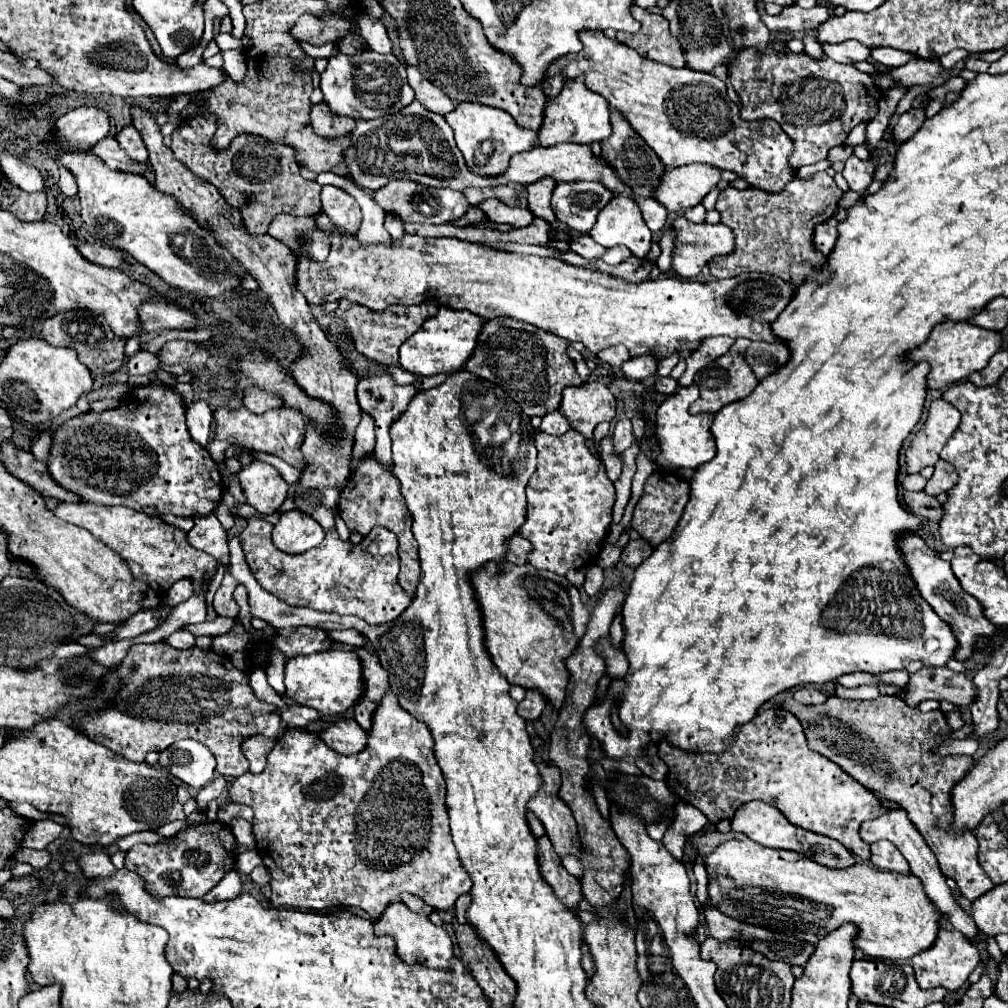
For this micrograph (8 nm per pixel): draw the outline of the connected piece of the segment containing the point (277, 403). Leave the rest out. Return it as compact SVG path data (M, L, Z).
M245 389L245 391L243 391L243 405L245 405L249 411L261 415L261 413L265 413L265 411L269 411L269 409L281 407L283 403L281 403L281 399L277 399L275 395L269 395L269 393L265 393L265 391Z

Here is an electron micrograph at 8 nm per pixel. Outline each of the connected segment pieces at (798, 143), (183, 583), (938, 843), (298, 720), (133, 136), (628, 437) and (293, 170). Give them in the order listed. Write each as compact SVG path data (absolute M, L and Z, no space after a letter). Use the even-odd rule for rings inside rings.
M771 41L763 53L743 49L727 65L731 85L743 101L741 117L747 121L777 121L793 141L789 155L789 167L793 169L825 159L831 147L843 145L853 127L873 121L879 113L881 89L873 81L869 85L859 83L853 65L841 65L827 55L813 59L807 53L789 51L781 41Z
M181 579L177 583L173 583L173 587L167 591L167 599L169 599L169 605L175 607L183 601L187 601L193 593L193 583L189 579Z
M831 695L821 705L801 705L795 699L785 699L783 709L791 711L801 721L811 751L831 759L849 775L855 775L861 785L907 811L913 825L935 853L941 871L957 881L963 897L975 901L993 887L991 879L977 863L979 843L973 831L963 829L959 833L953 829L955 807L951 791L969 773L973 757L955 755L955 779L947 777L945 769L951 767L945 767L945 763L949 763L949 759L937 755L935 749L939 743L947 741L943 737L951 735L953 729L941 709L933 711L935 717L931 715L929 719L935 723L927 723L917 707L909 707L897 695L881 695L879 699L869 701L847 701ZM935 759L941 761L929 767ZM935 803L941 803L945 809L939 809Z
M291 705L291 707L281 709L281 719L295 727L307 727L307 723L311 719L319 719L319 713L309 707L303 707L303 705Z
M133 125L121 129L119 135L117 135L117 141L131 161L135 161L135 163L145 163L147 161L147 147L145 147L139 131Z
M621 419L615 423L613 429L613 441L615 441L615 451L621 453L625 449L629 449L631 445L635 445L635 435L633 435L633 425L629 419Z
M195 115L181 121L181 125L171 133L171 151L189 171L193 171L193 175L215 185L225 201L241 211L249 235L267 233L271 219L277 214L315 216L321 211L321 187L317 181L305 181L299 175L295 151L289 145L271 143L257 135L239 135L229 149L213 151L209 141L215 127L217 123L213 115ZM243 197L253 197L253 201Z

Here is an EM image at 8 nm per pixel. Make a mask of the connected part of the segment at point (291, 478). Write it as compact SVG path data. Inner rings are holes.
M253 451L253 453L251 453L251 457L253 457L253 459L267 461L269 465L273 465L273 467L283 475L283 479L285 479L289 485L297 483L297 475L299 475L299 471L297 471L297 469L293 469L293 467L289 467L283 459L275 457L275 455L271 455L271 453L259 453L259 451Z

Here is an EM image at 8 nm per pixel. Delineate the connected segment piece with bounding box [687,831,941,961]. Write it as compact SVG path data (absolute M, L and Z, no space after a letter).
M699 831L689 835L687 841L695 849L695 853L705 859L709 879L709 901L731 919L751 925L759 925L761 921L761 927L765 929L785 933L807 943L817 943L843 923L851 923L857 927L857 937L853 939L853 945L871 959L883 961L911 959L913 955L931 947L939 931L941 913L937 913L935 907L929 903L921 879L917 879L915 875L889 873L867 863L855 863L845 869L833 869L797 851L761 847L759 843L753 843L749 837L735 831Z

